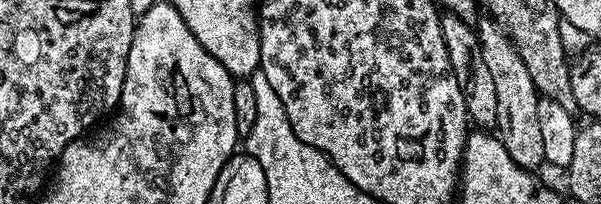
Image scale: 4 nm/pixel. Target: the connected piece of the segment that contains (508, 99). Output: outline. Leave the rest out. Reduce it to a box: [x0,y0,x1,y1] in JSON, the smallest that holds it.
[478,19,545,170]

